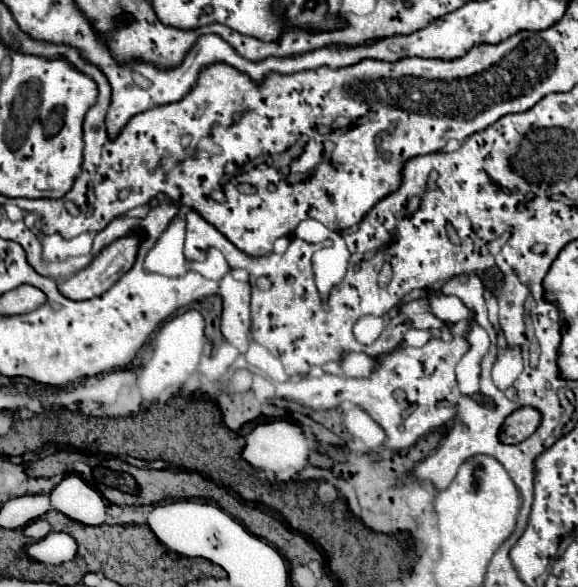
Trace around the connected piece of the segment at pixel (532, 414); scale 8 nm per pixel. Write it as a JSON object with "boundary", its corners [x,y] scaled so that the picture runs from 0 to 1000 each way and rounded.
{"boundary":[[[908,692],[908,695],[894,695],[870,722],[867,736],[867,753],[874,756],[894,756],[905,753],[908,746],[915,746],[929,726],[936,722],[936,702],[929,695]]]}

